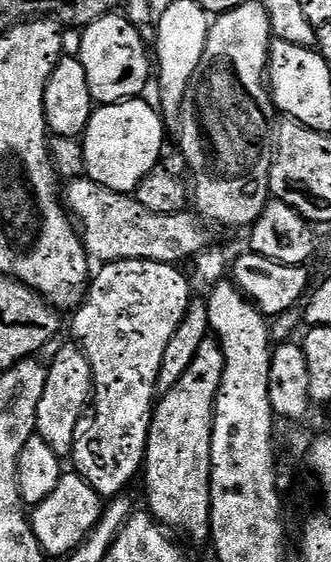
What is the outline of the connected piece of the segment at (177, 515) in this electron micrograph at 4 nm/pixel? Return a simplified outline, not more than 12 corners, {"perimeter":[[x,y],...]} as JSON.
{"perimeter":[[224,349],[154,407],[147,513],[192,542],[212,537],[212,417]]}

